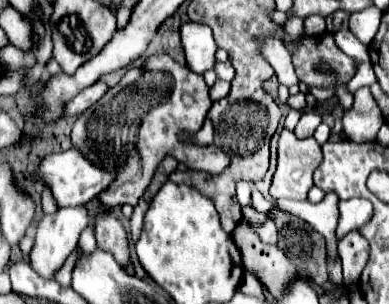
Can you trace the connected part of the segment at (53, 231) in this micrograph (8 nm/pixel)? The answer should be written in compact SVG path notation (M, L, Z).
M83 206L75 208L59 208L57 214L53 216L43 216L43 220L37 226L37 236L35 244L29 254L29 264L31 268L41 276L41 278L55 278L55 272L63 266L71 250L77 246L79 234L87 228L87 210Z

